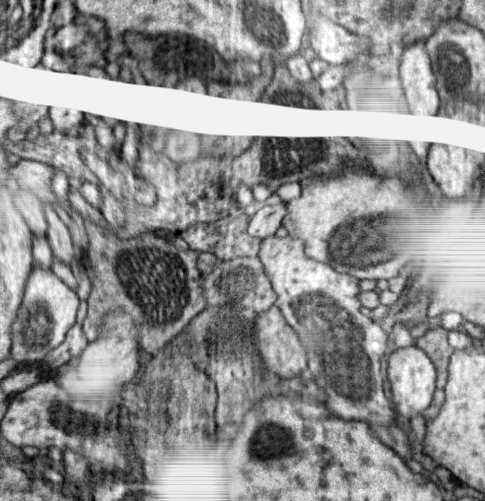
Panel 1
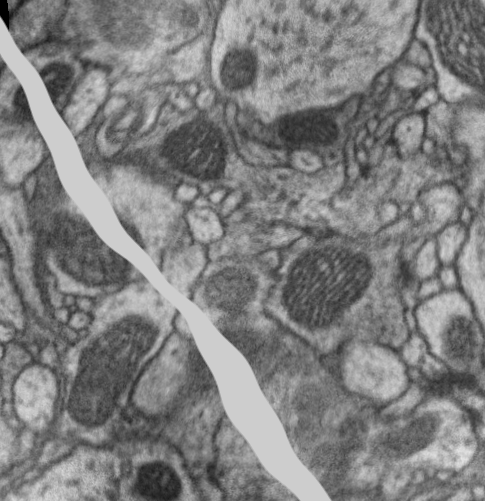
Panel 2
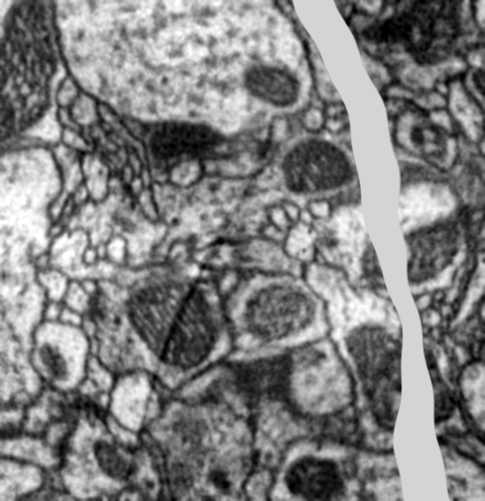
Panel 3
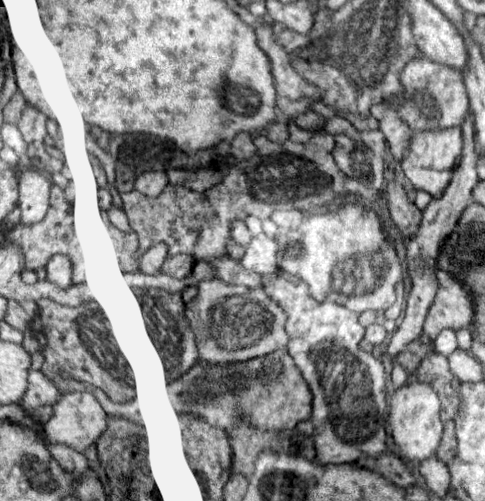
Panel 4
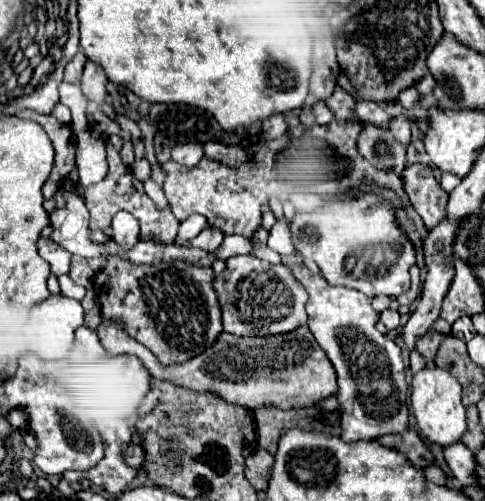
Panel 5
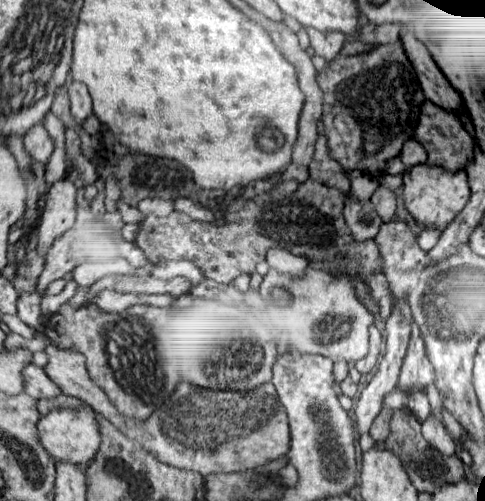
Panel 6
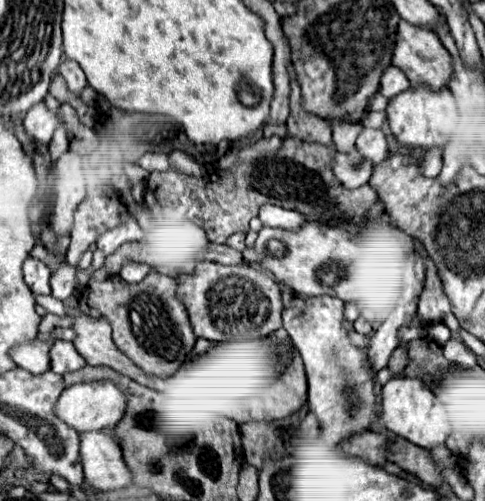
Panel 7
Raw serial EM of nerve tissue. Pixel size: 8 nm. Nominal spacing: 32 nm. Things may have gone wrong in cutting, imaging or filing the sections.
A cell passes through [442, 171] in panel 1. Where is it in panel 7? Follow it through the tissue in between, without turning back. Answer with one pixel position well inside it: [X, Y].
[423, 116]

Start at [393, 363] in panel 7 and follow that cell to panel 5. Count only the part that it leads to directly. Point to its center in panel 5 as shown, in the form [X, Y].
[428, 345]

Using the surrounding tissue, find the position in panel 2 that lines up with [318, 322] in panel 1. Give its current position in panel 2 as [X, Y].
[125, 351]

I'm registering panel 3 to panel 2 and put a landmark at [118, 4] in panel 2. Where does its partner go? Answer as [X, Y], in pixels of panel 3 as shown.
[437, 17]

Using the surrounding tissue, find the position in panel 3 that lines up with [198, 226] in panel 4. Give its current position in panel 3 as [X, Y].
[234, 215]

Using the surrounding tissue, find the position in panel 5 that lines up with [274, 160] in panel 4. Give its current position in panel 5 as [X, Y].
[298, 140]

